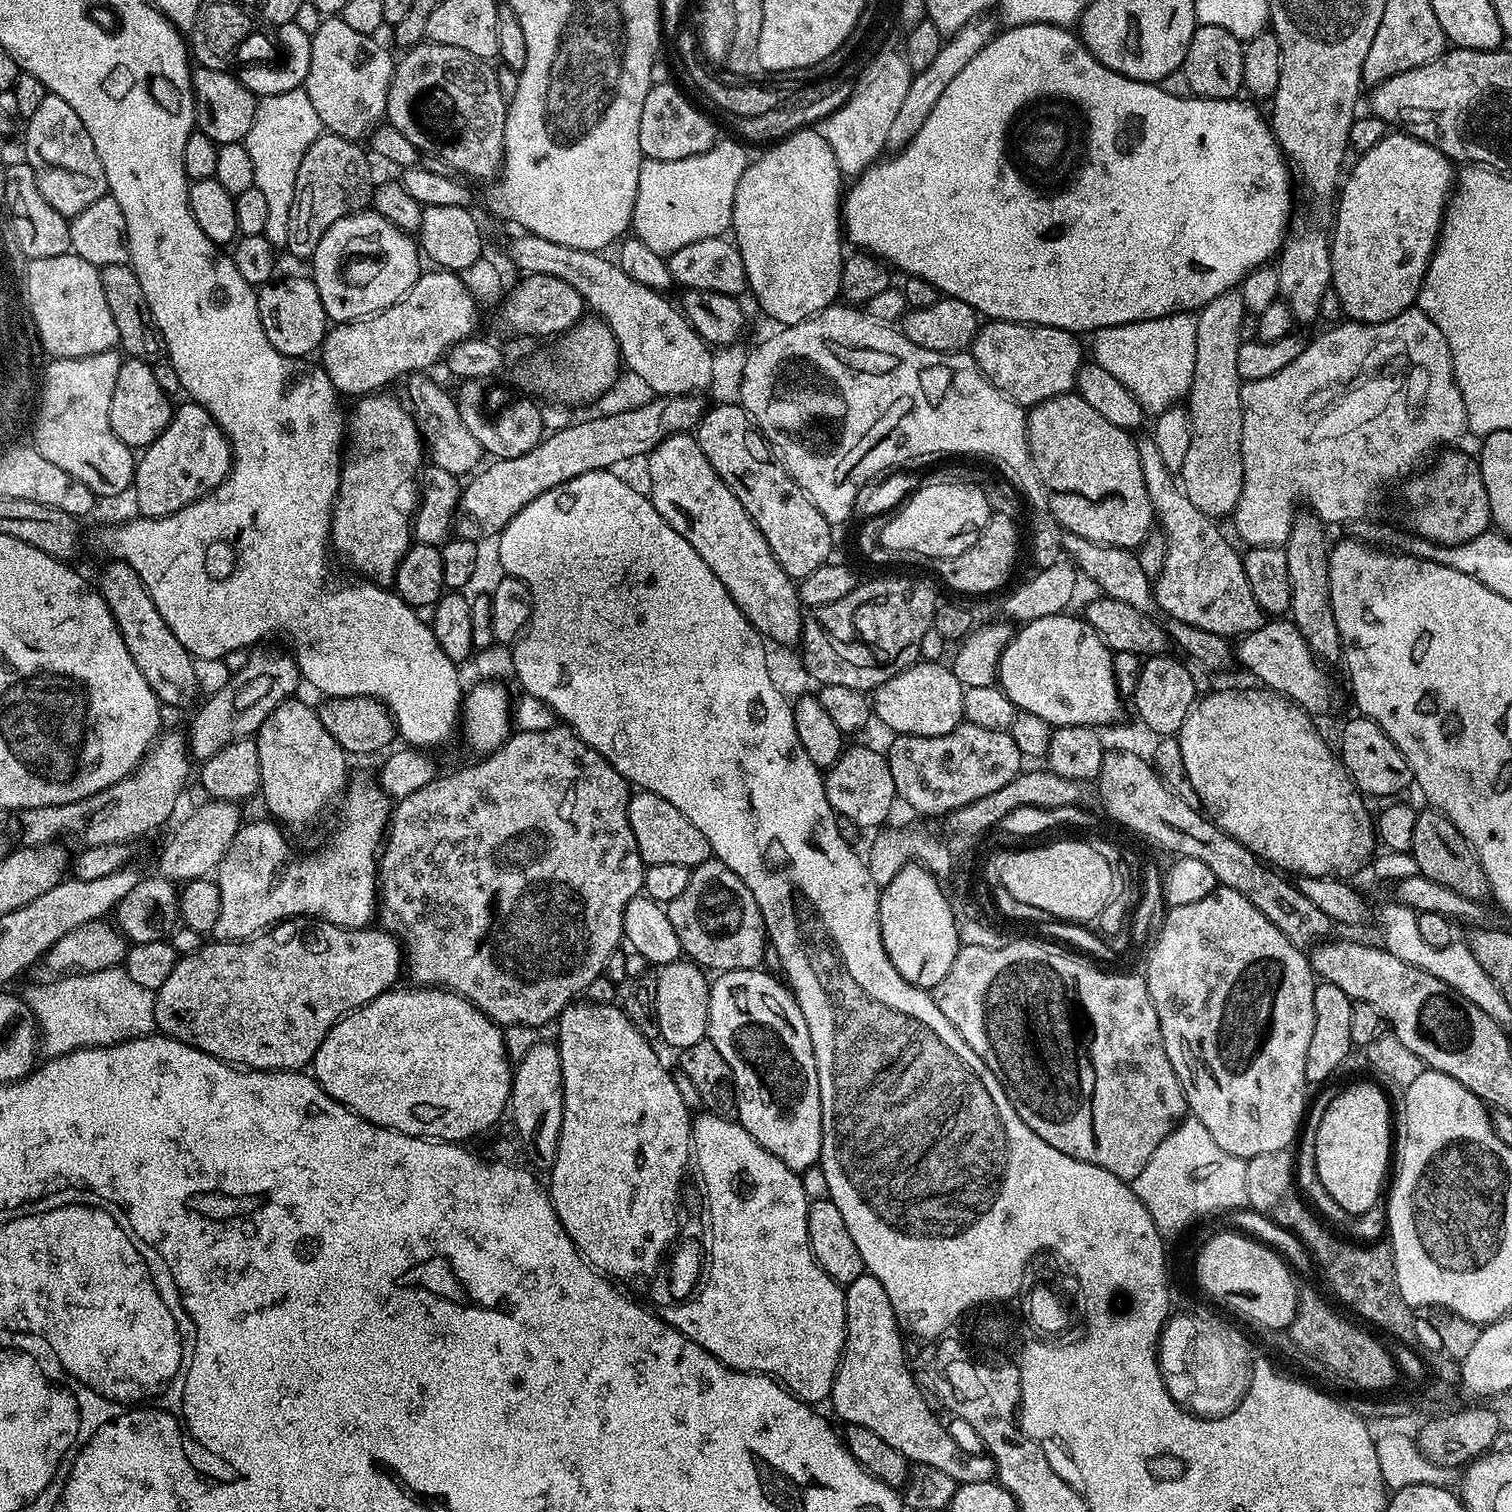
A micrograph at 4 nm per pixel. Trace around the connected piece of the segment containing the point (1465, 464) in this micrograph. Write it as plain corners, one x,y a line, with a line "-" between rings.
1460,450
1445,451
1445,456
1433,468
1419,471
1413,478
1412,488
1408,488
1412,506
1406,514
1407,527
1435,544
1470,542
1470,538
1489,531
1492,524
1490,498
1486,494
1486,482
1482,482
1479,463
1466,453
1456,451

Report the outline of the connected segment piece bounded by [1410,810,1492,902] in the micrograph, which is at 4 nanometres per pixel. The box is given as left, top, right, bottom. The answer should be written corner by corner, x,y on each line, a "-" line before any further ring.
1435,810
1427,811
1419,813
1414,825
1410,856
1414,861
1414,868
1416,864
1415,871
1442,886
1450,886
1450,890
1466,898
1487,901
1492,894
1490,882
1468,839
1460,833
1458,826
1454,826
1454,822
1450,822
1450,818
1446,818
1441,812

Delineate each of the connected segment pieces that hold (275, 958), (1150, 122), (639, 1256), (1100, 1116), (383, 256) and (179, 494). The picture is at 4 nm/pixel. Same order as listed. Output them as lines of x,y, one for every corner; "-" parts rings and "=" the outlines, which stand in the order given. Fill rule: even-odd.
288,922
283,926
273,927
267,934
257,934
246,940
208,942
194,953
181,955
174,970
170,970
170,978
166,978
166,982
162,982
162,986
155,989
156,1028
163,1035
173,1036
175,1040
181,1040
206,1054
217,1056
219,1060
225,1060
227,1064
243,1066
248,1070
300,1070
311,1065
318,1046
339,1020
355,1008
360,1008
366,1002
378,998
383,992
389,991
399,981
396,979
399,978
400,972
402,976
402,944
391,931
369,926
364,928
364,952
360,952
360,936
356,936
356,952
352,952
352,936
344,936
348,930
346,928
336,928
336,936
320,934
315,944
308,936
300,937
299,930
292,924
295,923
=
1017,24
1009,27
1008,32
1001,31
999,34
992,37
989,45
983,48
978,54
974,54
974,58
970,58
970,62
966,62
968,68
962,66
962,71
958,73
958,78
954,78
954,82
950,82
950,86
946,86
946,90
942,90
942,98
938,98
940,108
930,110
930,114
926,118
926,122
922,122
922,130
918,130
918,134
912,140
912,148
908,148
908,152
899,149
895,153
893,160
887,158
881,159
879,162
867,168
866,171
861,172
856,184
852,189
847,189
846,195
842,200
842,228
848,236
853,240
857,249
871,253
875,257
879,257
884,264
891,266
893,269
901,268
904,274
908,276
917,276
926,282
930,282
930,286
934,286
945,297
953,300
961,300
966,302
970,307
977,312
981,317
988,320
1009,320
1015,324
1042,324
1046,328
1067,328
1069,330
1075,329
1075,324
1081,324
1084,328
1095,330
1097,328
1105,328
1106,326
1114,326
1115,324
1129,324
1135,320
1149,320
1150,318
1158,318
1159,316
1169,316
1171,312
1191,312
1195,313
1201,308
1205,308
1214,298
1218,298
1224,292
1231,292
1237,287
1247,276
1252,273
1251,270
1244,266
1244,260
1236,260
1236,258
1260,258
1260,246
1282,246
1276,241
1276,234
1260,234
1260,214
1264,208
1264,196
1268,194
1268,184
1262,178
1262,172
1258,170
1260,164
1270,164
1272,152
1280,150
1280,143
1276,141
1276,136
1272,131
1272,125
1267,119
1260,117
1260,112
1256,108
1251,108
1248,104
1236,104
1240,102
1209,102
1203,98
1193,98
1187,96
1186,98
1174,98
1174,94
1166,94
1166,90
1162,90
1159,83
1143,84
1140,80
1131,80
1122,74
1118,74
1114,70
1110,70
1106,66
1102,66
1098,62
1098,58
1094,58
1094,54
1090,54
1090,50
1080,39
1075,31
1059,32
1058,24
-
1054,98
1062,98
1069,100
1071,104
1076,100
1081,100
1086,109
1086,115
1092,116
1092,153
1090,156
1093,165
1086,169
1082,182
1080,183
1081,195
1077,197
1064,196
1060,204
1043,204
1041,200
1032,200
1026,195
1026,190
1023,187
1025,183
1021,183
1015,177
1011,176
1011,169
1008,168
1008,158
1004,156
1004,139
1006,138
1006,126
1010,121
1015,119
1019,112
1027,106
1033,104
1036,100
1053,100
=
584,998
579,1002
568,1004
561,1010
556,1024
556,1035
562,1062
562,1082
564,1083
564,1109
562,1110
562,1126
556,1147
556,1161
552,1163
550,1175
552,1181
546,1187
547,1195
552,1202
552,1211
558,1218
560,1227
574,1242
577,1253
583,1256
587,1263
596,1268
607,1266
613,1279
619,1275
630,1276
638,1272
647,1272
655,1264
664,1241
672,1235
672,1222
675,1220
676,1195
679,1193
677,1180
685,1178
686,1166
690,1164
692,1116
686,1103
682,1102
675,1086
673,1073
664,1069
660,1056
651,1048
649,1037
643,1036
626,1018
623,1008
615,1003
593,1004
=
1015,940
1002,946
1001,949
986,949
985,946
961,947
960,953
954,958
954,966
946,970
946,978
934,990
934,999
938,1010
950,1018
950,1022
966,1038
970,1050
986,1062
988,1069
998,1078
1006,1098
1014,1106
1014,1110
1054,1150
1062,1150
1075,1160
1090,1162
1094,1166
1102,1166
1110,1170
1117,1178
1125,1182
1135,1181
1138,1174
1150,1162
1150,1154
1158,1150
1167,1136
1174,1131
1177,1124
1185,1119
1188,1112
1188,1099
1184,1097
1182,1086
1174,1074
1174,1066
1170,1066
1170,1058
1166,1058
1166,1046
1162,1042
1158,1014
1154,1010
1154,1002
1150,998
1147,979
1143,975
1138,978
1119,979
1117,976
1102,974
1101,970
1087,967
1079,963
1074,954
1063,956
1052,948
1043,948
1036,940
=
393,224
382,228
382,250
378,250
378,256
368,256
364,262
350,260
346,264
336,260
320,260
324,256
326,250
324,254
316,248
312,252
310,279
316,284
318,294
321,295
327,319
332,322
363,320
365,316
376,315
384,308
397,304
422,275
422,252
417,241
=
187,403
181,408
179,405
173,411
172,421
168,423
163,434
139,453
130,496
136,499
136,508
140,511
137,513
141,517
169,516
182,510
182,506
193,504
198,498
213,492
228,477
228,472
232,469
232,445
229,444
224,431
218,426
218,422
202,404

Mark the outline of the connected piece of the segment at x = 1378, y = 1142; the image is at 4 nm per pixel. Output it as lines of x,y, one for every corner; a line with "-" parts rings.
1352,1084
1348,1089
1345,1087
1336,1099
1330,1102
1317,1128
1317,1172
1322,1186
1325,1187
1325,1196
1338,1204
1341,1213
1352,1218
1381,1203
1380,1187
1383,1184
1385,1187
1393,1152
1394,1116
1388,1113
1388,1100
1384,1097
1383,1090
1376,1084

